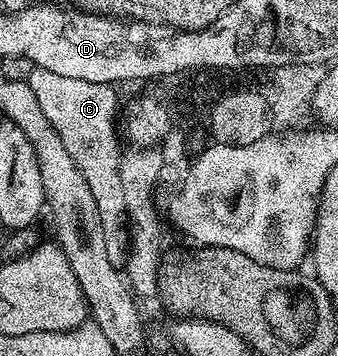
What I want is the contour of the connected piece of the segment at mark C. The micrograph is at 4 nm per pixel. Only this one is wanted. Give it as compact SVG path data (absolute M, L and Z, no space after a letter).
M34 68L29 75L28 81L32 93L39 101L39 108L51 122L53 129L63 139L63 146L67 149L67 154L75 162L76 168L80 170L84 178L87 179L87 186L94 195L95 206L98 207L100 225L103 231L103 242L106 243L107 260L115 269L124 271L129 258L129 231L127 229L126 201L124 201L124 187L122 187L119 164L121 157L121 147L117 140L119 136L119 126L115 124L117 116L117 94L116 87L111 84L97 84L80 81L77 78L60 77L51 70Z

